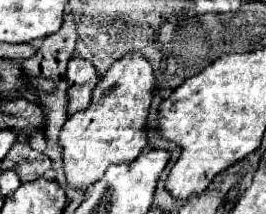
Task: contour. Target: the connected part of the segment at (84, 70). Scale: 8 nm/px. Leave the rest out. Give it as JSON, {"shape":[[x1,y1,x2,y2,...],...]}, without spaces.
{"shape":[[75,56,67,66,67,114,75,114,85,110,91,102,91,90,99,82,95,68,91,62]]}

